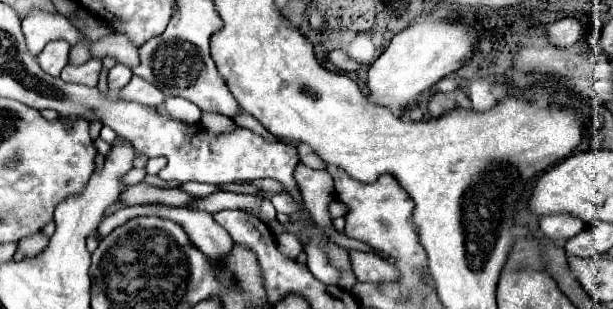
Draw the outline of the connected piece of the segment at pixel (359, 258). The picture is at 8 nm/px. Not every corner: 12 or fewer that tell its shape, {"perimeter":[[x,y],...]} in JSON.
{"perimeter":[[351,250],[357,282],[399,282],[395,264]]}

